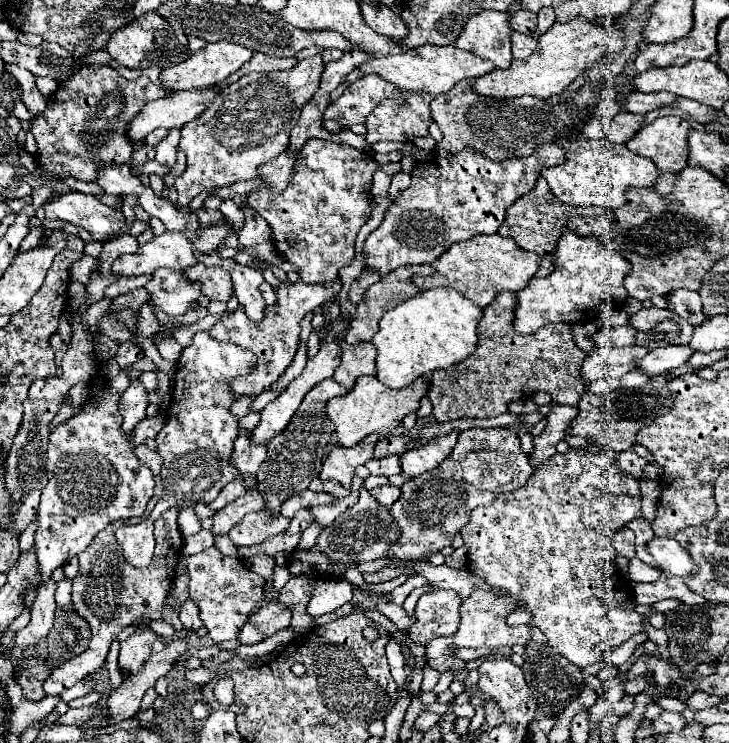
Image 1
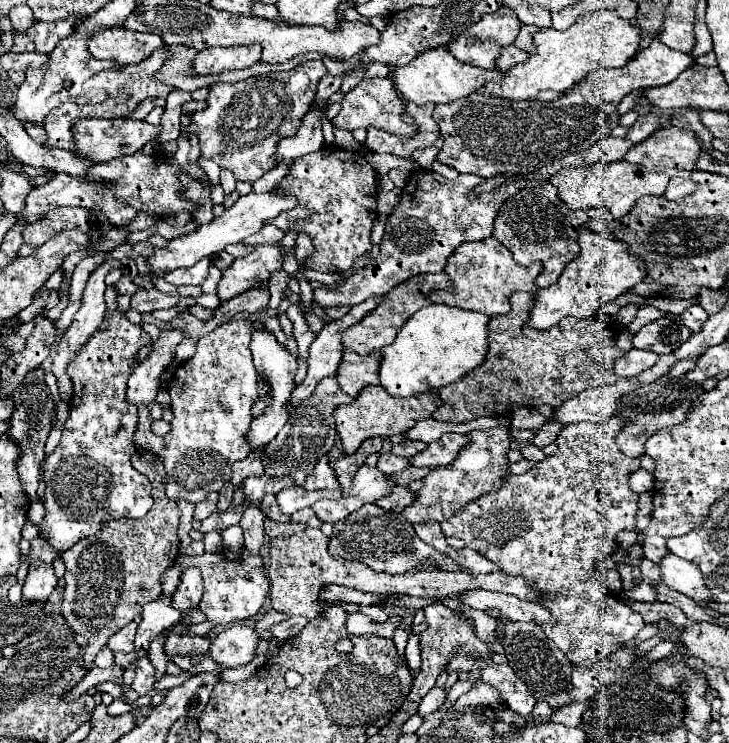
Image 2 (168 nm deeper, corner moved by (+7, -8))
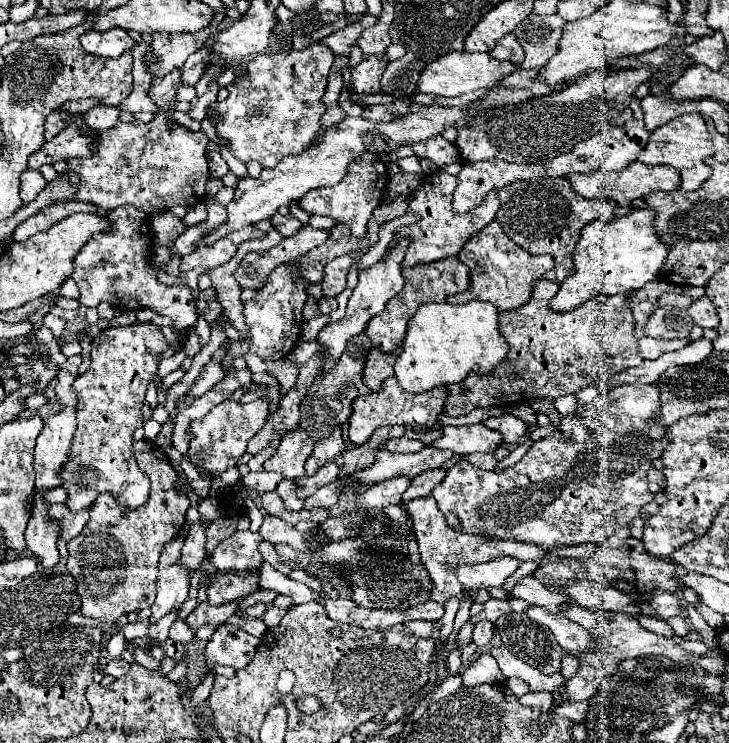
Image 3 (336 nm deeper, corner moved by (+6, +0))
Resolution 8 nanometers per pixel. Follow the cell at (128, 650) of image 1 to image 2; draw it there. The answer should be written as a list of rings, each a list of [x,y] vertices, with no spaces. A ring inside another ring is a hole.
[[[163,595],[161,599],[145,605],[141,617],[143,617],[143,621],[139,623],[137,633],[135,633],[135,651],[147,651],[151,641],[163,629],[175,625],[181,619],[181,613],[177,609],[173,609],[171,599]]]

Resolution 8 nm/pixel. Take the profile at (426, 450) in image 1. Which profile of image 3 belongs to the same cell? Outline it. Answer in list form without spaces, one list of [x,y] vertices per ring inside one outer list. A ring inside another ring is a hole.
[[[482,423],[464,425],[464,427],[444,427],[444,435],[432,443],[440,449],[452,449],[454,453],[494,453],[502,443],[502,435],[494,429],[488,429]]]

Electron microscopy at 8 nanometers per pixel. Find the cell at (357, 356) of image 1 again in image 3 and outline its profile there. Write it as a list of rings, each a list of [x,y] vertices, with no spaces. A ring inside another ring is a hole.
[[[378,349],[370,351],[366,369],[364,369],[364,381],[370,391],[380,391],[382,383],[394,375],[394,363],[398,355],[400,355],[400,349],[396,349],[394,353],[382,353]]]

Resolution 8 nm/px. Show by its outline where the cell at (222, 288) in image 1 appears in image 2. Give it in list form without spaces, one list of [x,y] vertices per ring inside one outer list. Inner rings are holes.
[[[279,245],[255,247],[251,255],[235,259],[231,267],[221,271],[216,293],[220,301],[228,301],[251,289],[257,281],[267,281],[269,273],[281,269],[283,251]]]

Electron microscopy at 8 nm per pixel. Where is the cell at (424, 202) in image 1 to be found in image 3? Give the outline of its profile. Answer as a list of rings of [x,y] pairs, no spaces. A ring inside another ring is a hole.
[[[434,173],[430,177],[424,179],[424,183],[414,191],[414,199],[408,205],[410,213],[420,213],[422,219],[414,225],[408,227],[400,227],[396,231],[396,239],[400,237],[410,237],[410,245],[406,249],[406,259],[402,267],[414,267],[420,263],[432,263],[438,261],[442,257],[450,257],[450,255],[458,255],[460,249],[466,245],[466,241],[476,235],[480,229],[484,229],[490,221],[494,221],[496,211],[498,211],[498,193],[490,193],[490,197],[486,197],[486,201],[474,209],[474,213],[468,215],[458,215],[452,211],[452,191],[456,187],[458,179],[448,175],[448,173]]]

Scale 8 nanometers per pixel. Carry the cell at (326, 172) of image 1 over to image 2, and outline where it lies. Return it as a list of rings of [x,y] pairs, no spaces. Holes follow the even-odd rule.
[[[327,145],[319,153],[295,161],[289,167],[289,175],[275,185],[275,191],[295,197],[297,207],[283,211],[269,223],[287,233],[307,233],[313,241],[313,253],[303,261],[303,267],[321,273],[347,271],[355,257],[365,255],[371,249],[369,235],[377,217],[377,185],[373,179],[373,167],[361,153]]]

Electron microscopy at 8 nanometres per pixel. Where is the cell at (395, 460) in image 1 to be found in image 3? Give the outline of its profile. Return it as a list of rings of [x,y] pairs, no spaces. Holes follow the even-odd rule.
[[[408,437],[392,439],[392,441],[388,443],[388,449],[390,449],[390,451],[396,451],[396,453],[418,453],[422,447],[424,447],[422,441],[408,439]]]

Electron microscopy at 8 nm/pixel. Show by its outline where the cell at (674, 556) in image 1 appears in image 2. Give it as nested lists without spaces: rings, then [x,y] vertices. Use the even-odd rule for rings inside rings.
[[[667,553],[661,561],[661,577],[663,583],[671,589],[695,599],[695,601],[709,601],[709,589],[703,583],[701,571],[691,561],[685,561],[673,553]]]

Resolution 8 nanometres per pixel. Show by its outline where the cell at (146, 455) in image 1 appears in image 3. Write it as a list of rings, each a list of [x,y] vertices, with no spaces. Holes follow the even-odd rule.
[[[148,439],[134,441],[134,457],[150,479],[150,499],[138,509],[128,509],[118,505],[110,493],[102,493],[92,505],[90,521],[82,533],[68,543],[66,567],[80,589],[82,615],[106,623],[116,623],[118,617],[154,603],[160,551],[182,529],[184,513],[190,505],[190,499],[174,489],[176,473],[156,443]]]

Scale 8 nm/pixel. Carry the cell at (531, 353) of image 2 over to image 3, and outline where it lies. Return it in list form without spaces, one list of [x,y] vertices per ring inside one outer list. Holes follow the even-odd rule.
[[[540,279],[534,283],[532,299],[514,309],[514,311],[502,311],[500,313],[500,331],[504,333],[506,341],[510,343],[510,353],[506,359],[492,369],[488,375],[470,375],[466,381],[458,385],[448,385],[448,401],[444,413],[450,417],[460,417],[470,413],[478,407],[496,407],[502,403],[526,403],[532,399],[556,399],[566,393],[578,393],[582,387],[594,383],[598,377],[604,375],[604,371],[610,371],[610,375],[626,371],[630,367],[638,367],[642,363],[642,357],[638,353],[638,339],[634,337],[636,321],[632,317],[632,309],[628,305],[630,293],[618,293],[614,297],[598,295],[590,301],[582,303],[580,307],[556,313],[550,309],[550,299],[558,293],[560,285],[556,281]]]

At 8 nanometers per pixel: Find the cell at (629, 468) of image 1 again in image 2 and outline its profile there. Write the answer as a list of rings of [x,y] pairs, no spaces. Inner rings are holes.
[[[643,469],[629,473],[627,483],[629,483],[629,489],[633,489],[639,495],[653,491],[653,475],[649,471],[643,471]]]

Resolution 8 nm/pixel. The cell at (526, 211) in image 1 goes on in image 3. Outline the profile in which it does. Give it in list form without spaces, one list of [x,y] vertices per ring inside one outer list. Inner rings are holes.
[[[540,179],[540,181],[516,181],[498,191],[500,211],[496,219],[502,223],[504,233],[522,249],[532,255],[548,253],[554,257],[556,267],[546,271],[544,277],[552,281],[564,281],[574,273],[572,253],[580,239],[580,231],[594,219],[614,219],[614,205],[606,199],[584,199],[572,191],[566,179]]]

